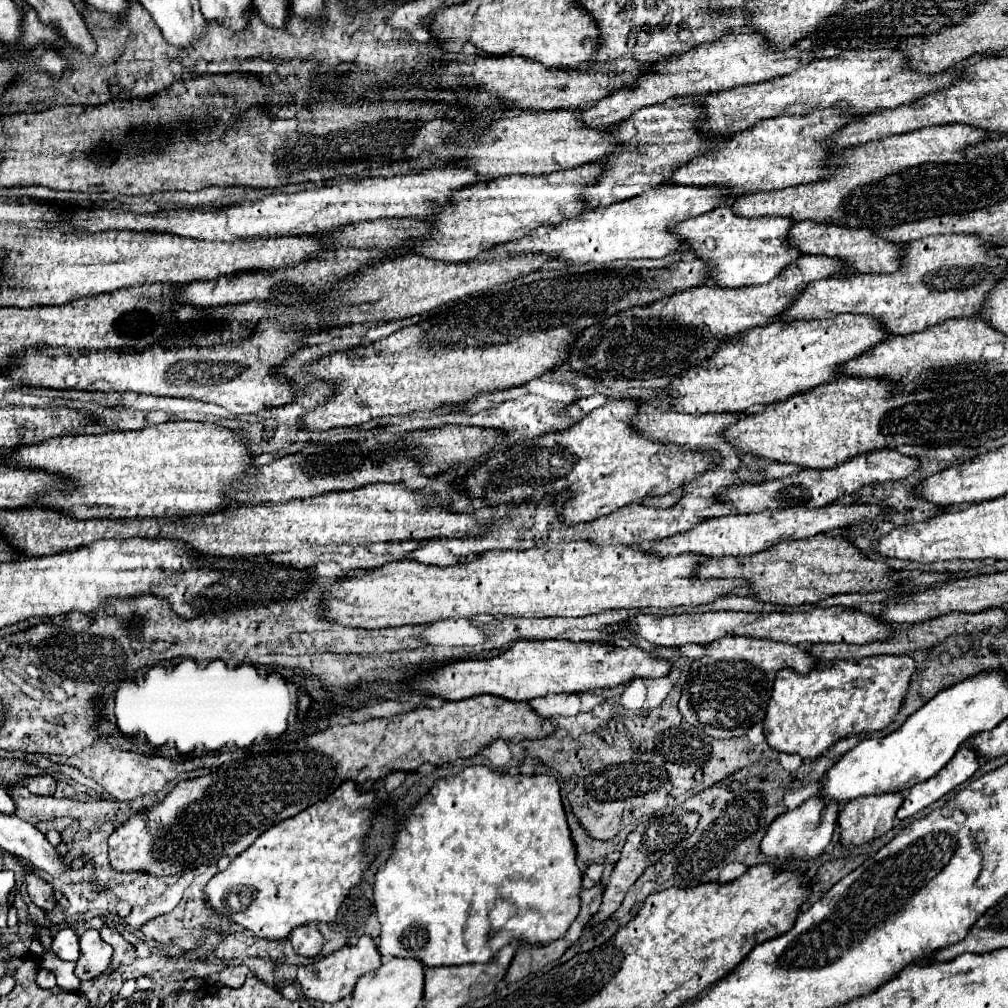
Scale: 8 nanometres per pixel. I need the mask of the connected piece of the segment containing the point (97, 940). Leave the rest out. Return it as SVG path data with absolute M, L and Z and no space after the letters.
M93 928L85 930L79 936L79 944L81 944L81 956L75 966L75 976L81 980L93 980L109 966L113 948L107 942L103 942L99 930Z

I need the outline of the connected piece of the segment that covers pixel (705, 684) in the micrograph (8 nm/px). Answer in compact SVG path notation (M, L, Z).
M727 636L705 648L705 656L693 660L689 666L687 682L679 700L679 714L685 722L705 730L713 738L743 736L755 722L763 722L773 680L781 668L807 674L815 666L815 658L807 650L783 642Z

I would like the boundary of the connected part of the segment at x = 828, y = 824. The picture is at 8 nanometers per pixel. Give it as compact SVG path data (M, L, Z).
M819 796L807 798L803 804L799 804L793 810L787 810L785 814L781 814L767 830L763 842L761 842L761 850L769 856L777 856L777 858L785 858L785 856L793 856L797 860L809 860L819 856L825 846L831 842L833 838L833 830L835 830L835 820L839 816L839 804L823 804L823 800L819 800Z

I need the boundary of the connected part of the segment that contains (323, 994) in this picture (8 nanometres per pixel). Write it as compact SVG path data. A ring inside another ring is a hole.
M361 936L357 944L347 944L347 948L339 948L329 956L323 956L311 964L299 966L297 980L303 988L303 994L307 1000L315 1002L337 1002L343 998L349 998L359 976L373 972L381 966L381 954L373 942L371 936Z

